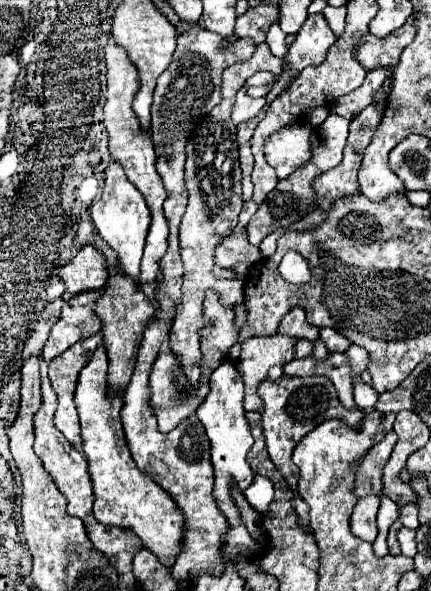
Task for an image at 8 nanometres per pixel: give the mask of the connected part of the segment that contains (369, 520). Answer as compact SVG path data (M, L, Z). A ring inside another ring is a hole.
M364 496L358 498L358 504L354 506L354 512L350 516L350 532L366 542L374 542L376 538L376 514L380 508L378 496Z

